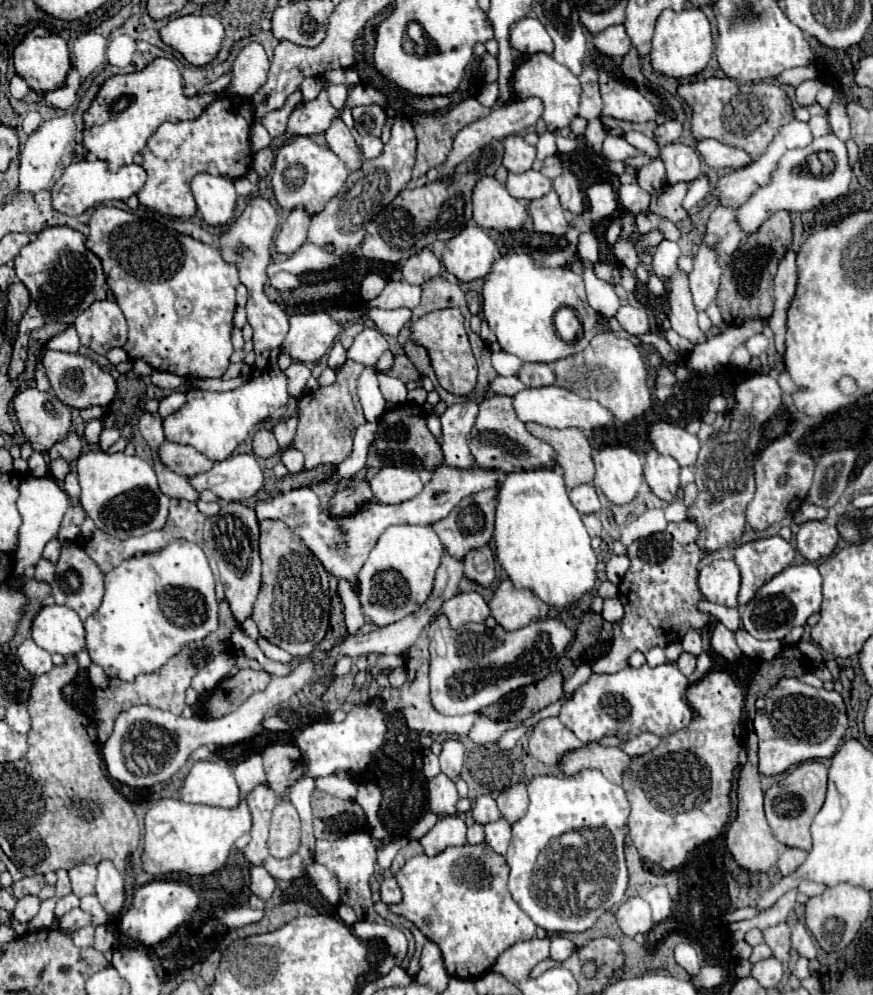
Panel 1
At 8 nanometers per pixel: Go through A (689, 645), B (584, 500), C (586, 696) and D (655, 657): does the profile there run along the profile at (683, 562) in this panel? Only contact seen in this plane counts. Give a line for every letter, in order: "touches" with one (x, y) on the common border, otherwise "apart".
A: touches (688, 629)
B: apart
C: touches (609, 673)
D: touches (654, 646)

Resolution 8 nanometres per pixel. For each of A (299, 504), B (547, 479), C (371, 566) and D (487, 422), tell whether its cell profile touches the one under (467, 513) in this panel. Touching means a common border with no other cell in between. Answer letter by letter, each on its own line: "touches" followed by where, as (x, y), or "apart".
A: touches (460, 501)
B: touches (495, 515)
C: touches (438, 537)
D: apart

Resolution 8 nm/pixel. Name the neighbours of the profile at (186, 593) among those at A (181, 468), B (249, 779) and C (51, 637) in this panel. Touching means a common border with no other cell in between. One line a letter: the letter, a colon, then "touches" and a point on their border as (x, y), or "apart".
A: apart
B: apart
C: touches (85, 634)

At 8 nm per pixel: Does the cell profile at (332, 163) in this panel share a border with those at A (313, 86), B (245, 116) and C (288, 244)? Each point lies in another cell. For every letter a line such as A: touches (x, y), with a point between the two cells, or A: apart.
A: apart
B: apart
C: touches (303, 206)

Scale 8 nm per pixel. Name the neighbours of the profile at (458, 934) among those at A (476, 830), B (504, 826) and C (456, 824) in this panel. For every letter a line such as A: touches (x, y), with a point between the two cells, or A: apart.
A: touches (475, 843)
B: touches (494, 850)
C: touches (443, 850)

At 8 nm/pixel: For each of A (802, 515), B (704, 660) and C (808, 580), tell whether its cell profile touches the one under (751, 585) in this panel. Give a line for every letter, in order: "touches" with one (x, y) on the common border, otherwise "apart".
A: apart
B: apart
C: touches (764, 583)

